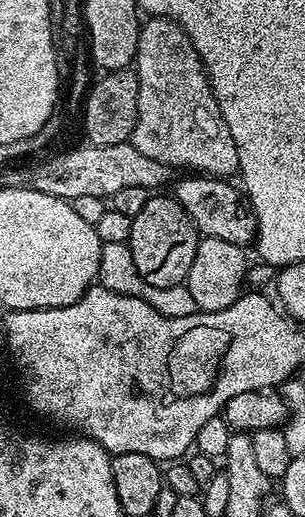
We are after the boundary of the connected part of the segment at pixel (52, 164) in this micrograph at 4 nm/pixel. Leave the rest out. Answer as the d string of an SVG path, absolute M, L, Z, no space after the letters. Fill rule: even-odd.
M132 143L123 145L82 144L82 149L69 149L50 161L45 161L37 169L37 178L31 181L32 188L47 195L72 199L79 195L95 195L112 199L115 191L123 187L143 187L157 191L160 185L168 186L170 166L159 163L159 159L147 159Z

